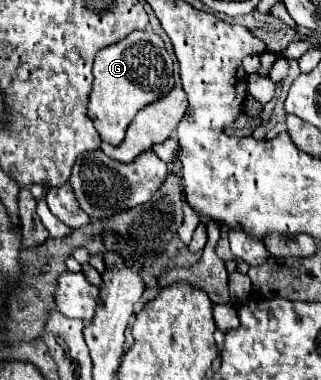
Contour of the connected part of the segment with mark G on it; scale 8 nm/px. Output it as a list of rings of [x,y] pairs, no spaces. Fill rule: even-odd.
[[[132,31],[122,41],[104,47],[94,59],[94,83],[88,101],[88,117],[92,119],[102,141],[120,145],[136,111],[156,101],[174,87],[172,59],[154,31]],[[140,73],[140,77],[138,77]],[[140,79],[140,85],[138,85]]]

